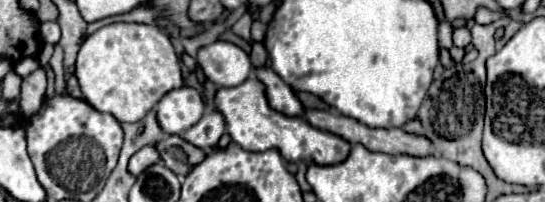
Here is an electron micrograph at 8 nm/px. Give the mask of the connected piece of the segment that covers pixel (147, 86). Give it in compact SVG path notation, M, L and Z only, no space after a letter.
M111 23L107 27L101 27L93 35L85 39L85 43L79 49L75 73L79 79L79 87L83 97L99 111L99 113L111 113L117 121L141 121L159 101L165 93L183 87L181 79L181 67L179 59L175 55L175 49L169 41L169 37L157 27L157 25L139 25L139 23Z

